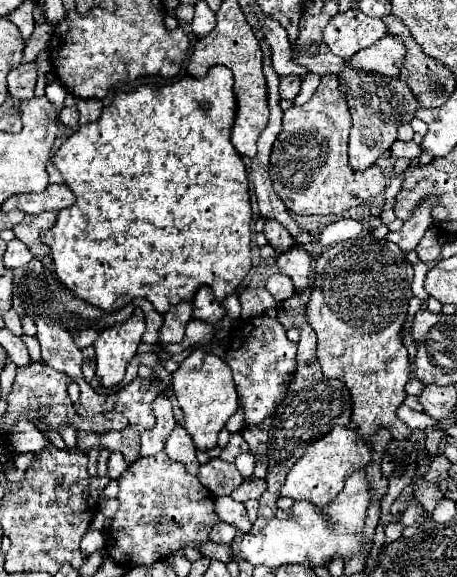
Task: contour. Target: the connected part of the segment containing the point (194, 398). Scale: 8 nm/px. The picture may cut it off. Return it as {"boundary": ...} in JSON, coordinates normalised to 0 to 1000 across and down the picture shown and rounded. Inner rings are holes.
{"boundary":[[[425,607],[389,641],[376,648],[376,672],[389,700],[403,714],[403,742],[420,756],[433,780],[455,780],[473,773],[477,749],[490,742],[495,728],[521,711],[521,683],[508,659],[503,634],[473,614]]]}

